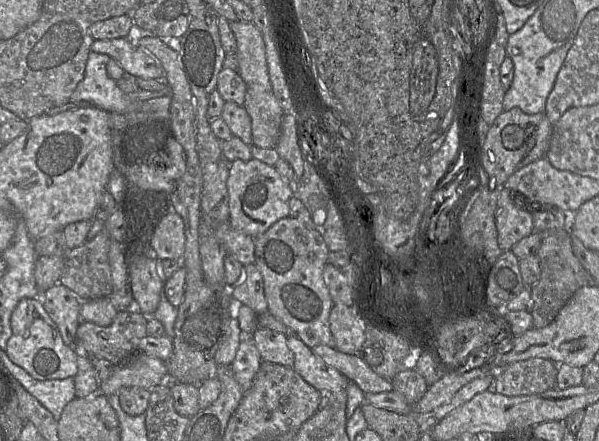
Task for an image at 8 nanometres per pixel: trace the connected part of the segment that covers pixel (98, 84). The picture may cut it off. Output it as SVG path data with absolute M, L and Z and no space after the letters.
M90 51L84 78L77 84L70 96L70 102L85 102L107 112L125 115L131 102L146 100L130 100L107 73L106 65L110 57L107 54Z

